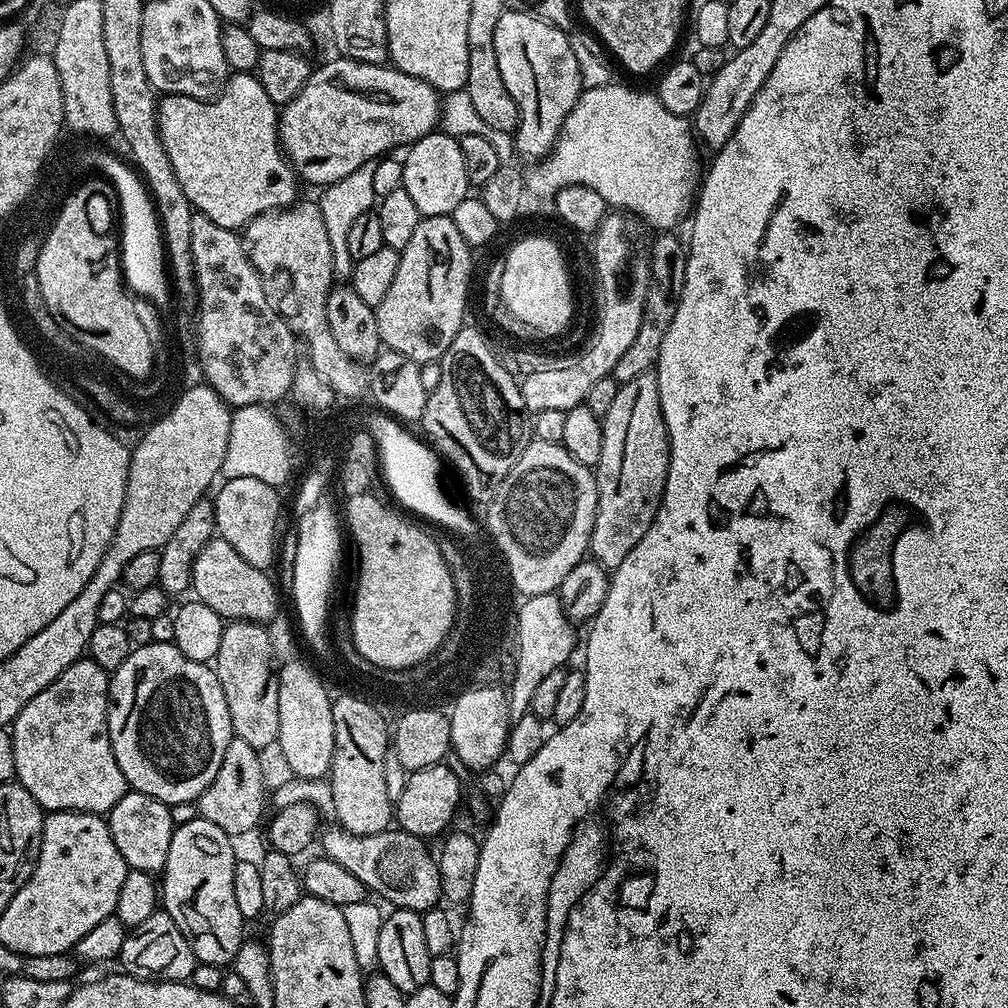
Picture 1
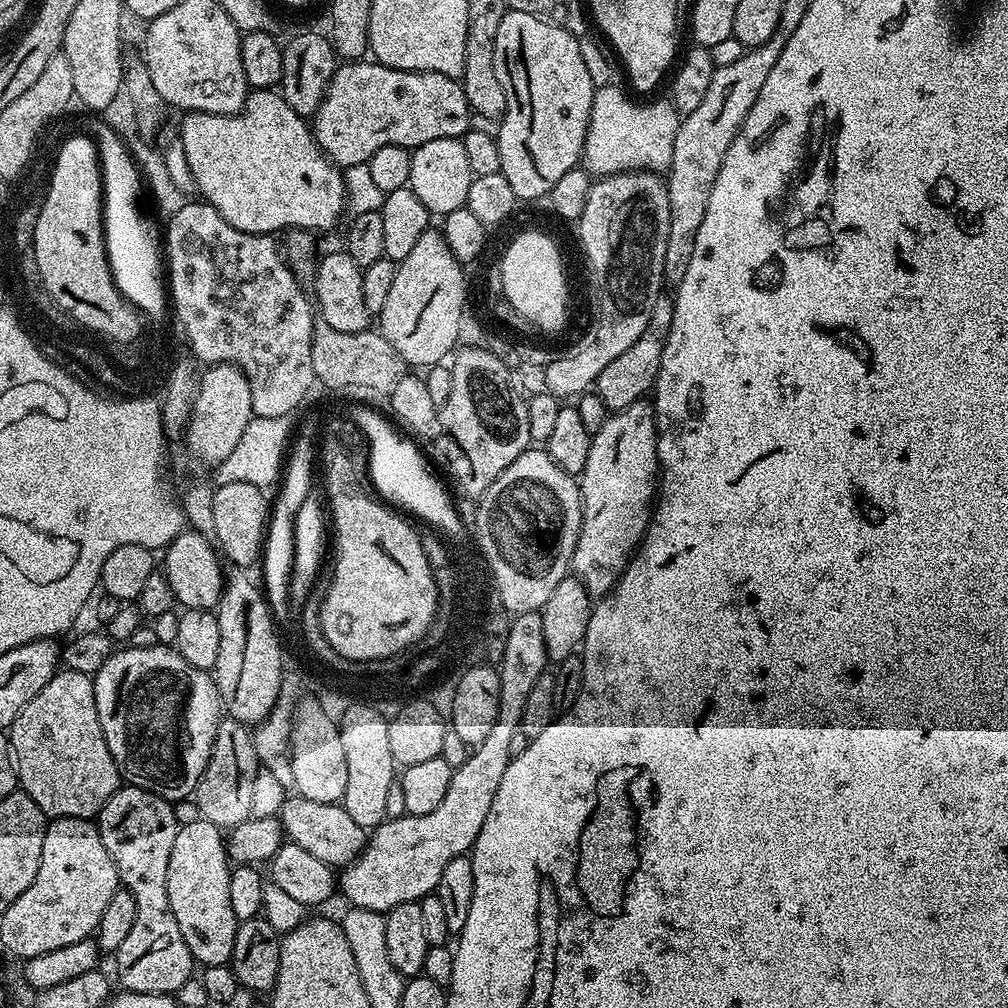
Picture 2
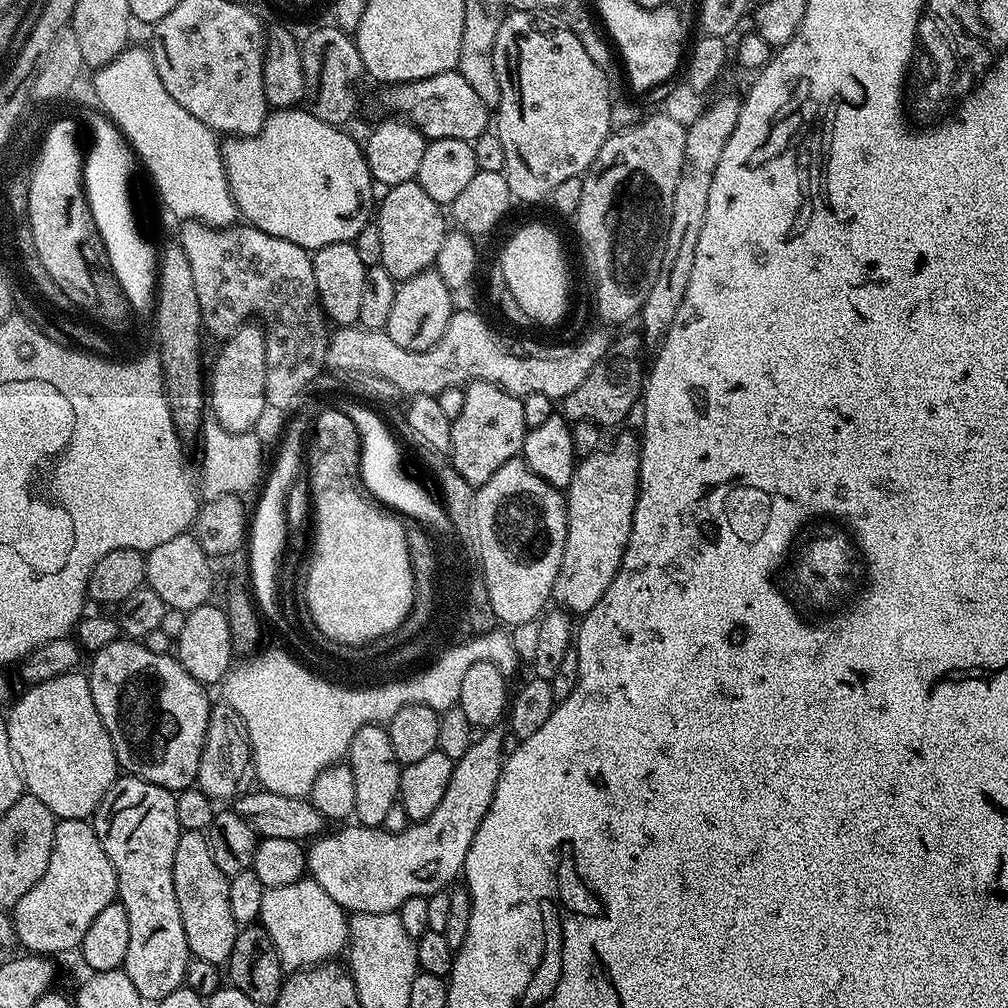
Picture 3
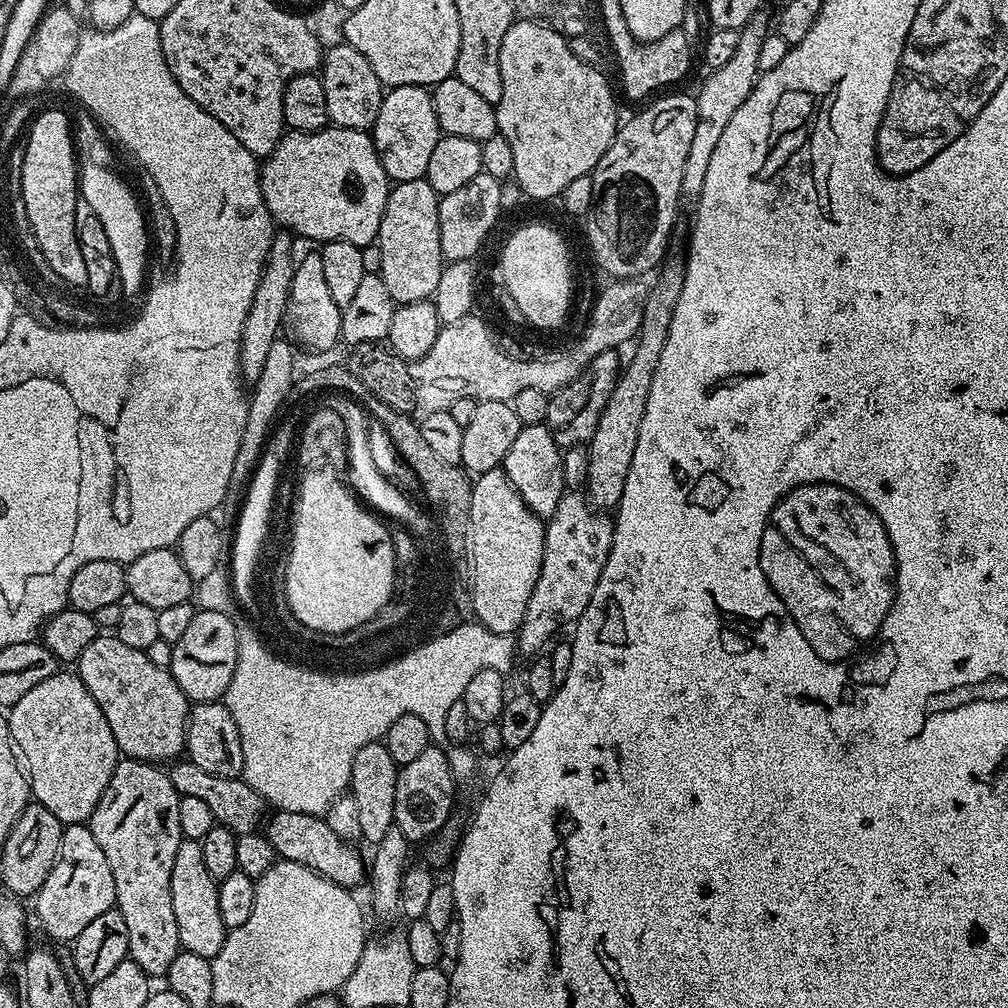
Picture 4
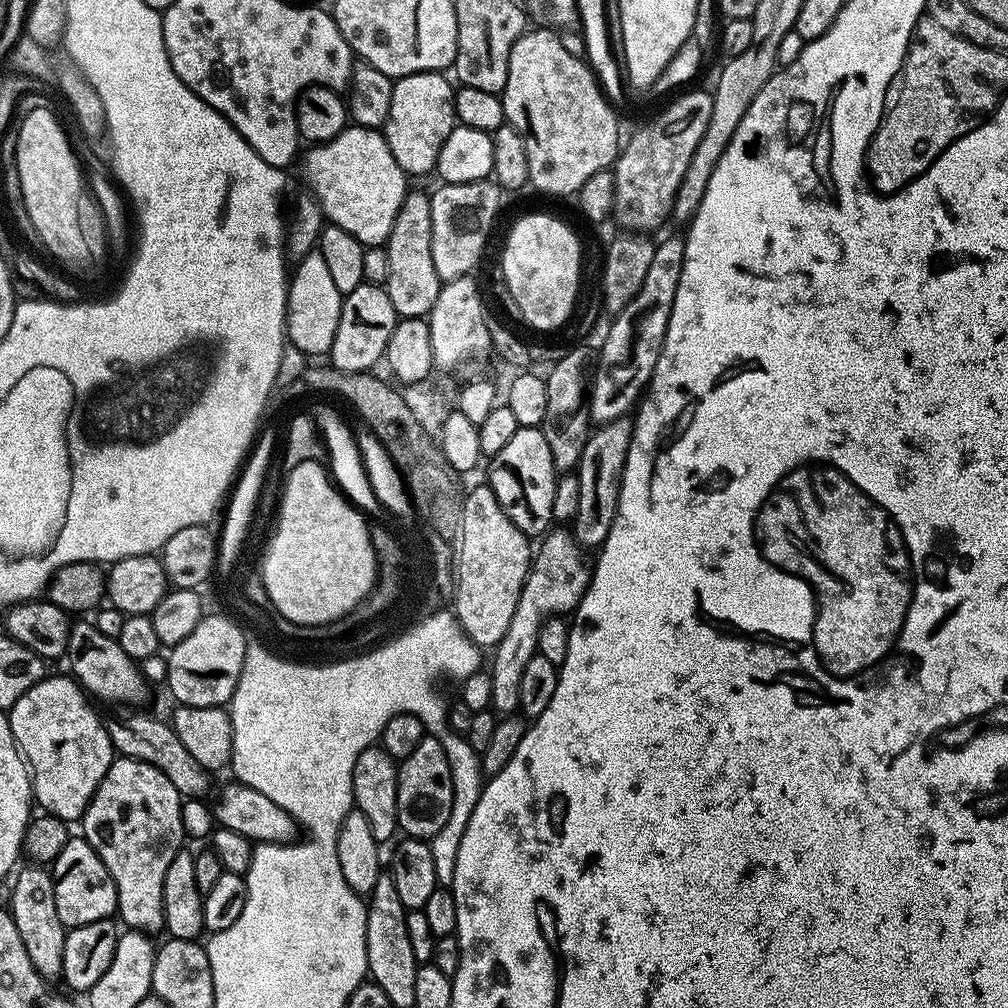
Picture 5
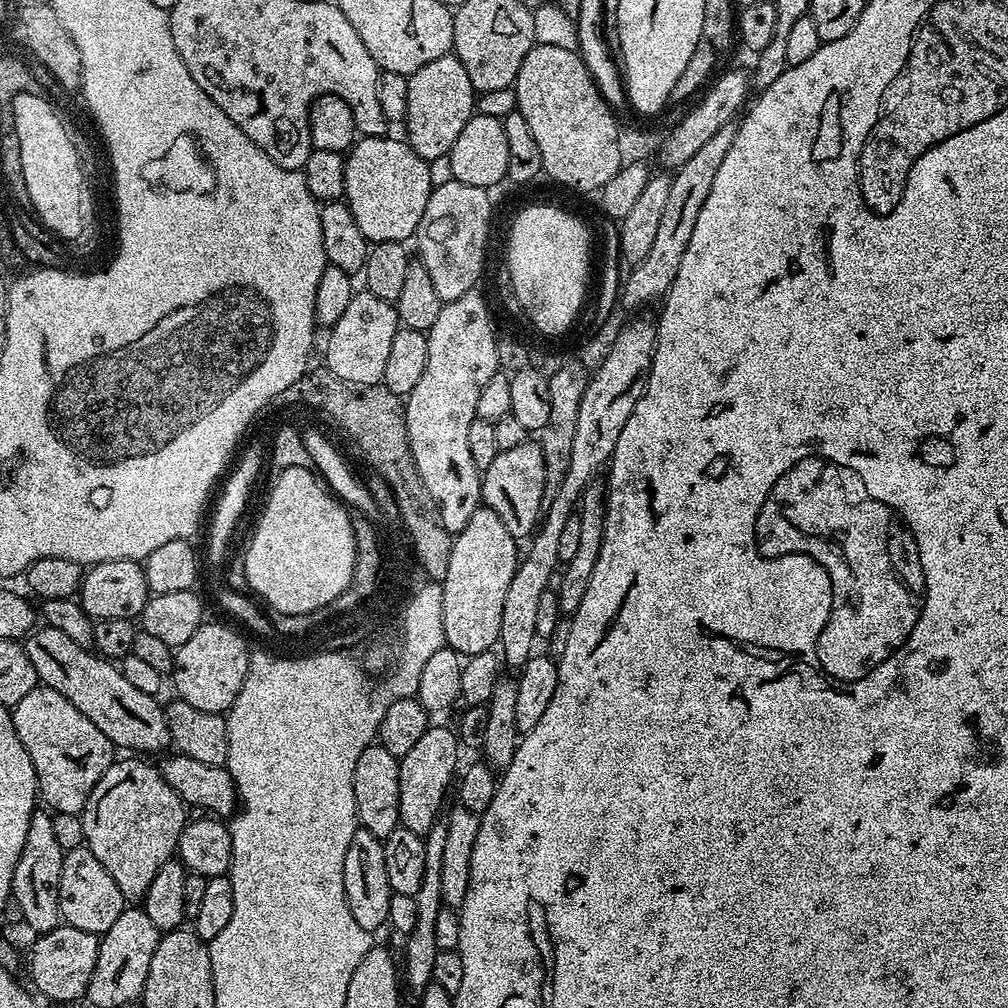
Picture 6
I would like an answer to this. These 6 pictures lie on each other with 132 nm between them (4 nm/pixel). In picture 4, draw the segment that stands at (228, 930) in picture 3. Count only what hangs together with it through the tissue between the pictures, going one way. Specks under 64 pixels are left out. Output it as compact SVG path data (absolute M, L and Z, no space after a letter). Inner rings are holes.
M181 839L178 854L174 854L174 870L170 874L170 898L174 902L174 922L178 922L181 949L211 960L218 954L218 950L222 950L226 929L222 922L222 914L218 910L218 882L210 874L210 870L206 870L206 862L202 862L200 841Z

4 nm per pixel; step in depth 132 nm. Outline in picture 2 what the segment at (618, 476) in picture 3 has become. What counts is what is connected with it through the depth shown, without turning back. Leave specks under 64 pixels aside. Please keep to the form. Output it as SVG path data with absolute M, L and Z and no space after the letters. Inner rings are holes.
M642 399L620 412L612 412L602 430L591 433L591 437L592 445L590 454L586 454L586 466L578 473L582 522L570 568L576 579L588 587L588 595L600 598L616 585L648 530L654 497L658 492L656 414L653 405L647 399Z

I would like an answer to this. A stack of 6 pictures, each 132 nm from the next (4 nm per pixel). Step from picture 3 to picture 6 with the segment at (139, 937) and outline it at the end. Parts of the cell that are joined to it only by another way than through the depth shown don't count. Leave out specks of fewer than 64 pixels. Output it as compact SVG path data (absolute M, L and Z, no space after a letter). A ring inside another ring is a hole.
M144 758L117 759L102 774L98 786L90 794L86 802L82 819L84 821L84 844L106 866L106 874L118 882L118 890L122 890L125 901L143 901L146 890L150 890L150 882L154 882L154 874L162 870L167 860L177 855L180 835L186 823L186 805L180 795L162 778L159 767L154 763L147 764Z

